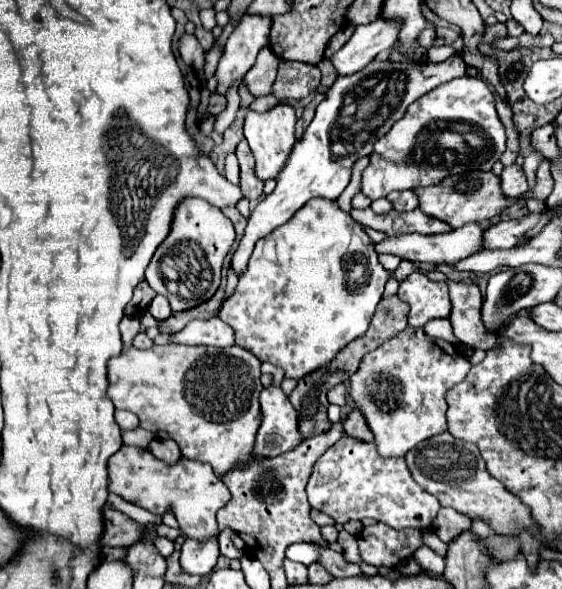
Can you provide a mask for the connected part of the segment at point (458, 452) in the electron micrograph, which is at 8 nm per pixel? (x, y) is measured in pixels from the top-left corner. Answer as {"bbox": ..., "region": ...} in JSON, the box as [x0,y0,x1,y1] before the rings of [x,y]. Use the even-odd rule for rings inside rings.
{"bbox":[405,431,535,535],"region":[[[445,431],[441,435],[435,435],[433,439],[425,439],[425,443],[417,443],[417,447],[409,451],[409,455],[405,455],[405,461],[415,483],[435,495],[441,507],[451,507],[469,515],[471,519],[481,517],[489,521],[499,535],[515,535],[523,527],[535,527],[529,509],[495,477],[489,475],[489,471],[485,469],[485,461],[481,459],[473,443],[455,439],[449,431]]]}

